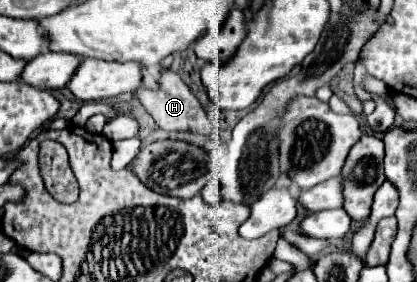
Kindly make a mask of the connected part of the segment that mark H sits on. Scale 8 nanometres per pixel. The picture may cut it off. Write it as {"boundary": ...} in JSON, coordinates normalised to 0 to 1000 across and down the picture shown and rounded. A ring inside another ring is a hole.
{"boundary":[[[384,241],[379,298],[384,298],[379,319],[355,319],[355,312],[336,305],[321,326],[321,340],[365,404],[365,418],[374,426],[374,440],[384,454],[393,454],[393,461],[475,461],[480,475],[513,475],[513,447],[499,426],[494,397],[484,390],[480,362],[456,326],[456,312],[446,312],[446,298],[432,284],[432,270],[422,255],[412,255],[408,241]]]}

